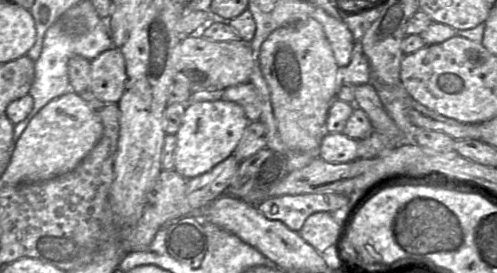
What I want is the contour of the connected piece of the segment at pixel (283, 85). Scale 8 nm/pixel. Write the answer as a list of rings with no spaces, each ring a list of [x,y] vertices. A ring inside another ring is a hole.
[[[309,18],[274,30],[261,46],[259,64],[270,88],[281,140],[295,151],[319,149],[328,133],[329,108],[341,87],[340,67],[322,25]]]

